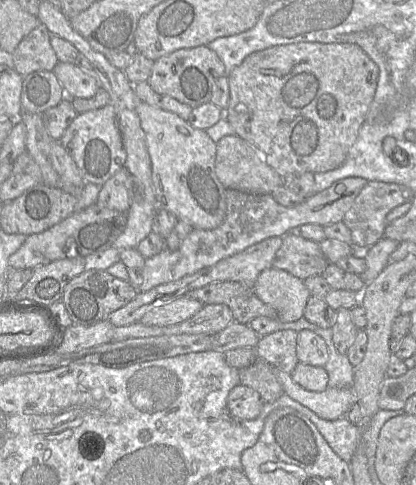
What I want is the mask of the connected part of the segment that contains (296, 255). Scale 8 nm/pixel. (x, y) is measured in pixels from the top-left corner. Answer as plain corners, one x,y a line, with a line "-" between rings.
290,233
282,237
282,239
282,245
272,261
273,268
285,270
301,280
305,280
311,276
319,276
324,272
329,263
318,242

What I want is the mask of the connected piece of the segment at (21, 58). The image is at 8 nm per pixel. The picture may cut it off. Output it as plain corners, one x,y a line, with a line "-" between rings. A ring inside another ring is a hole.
40,22
25,36
12,53
13,68
27,76
36,71
53,71
59,62
51,46
50,32

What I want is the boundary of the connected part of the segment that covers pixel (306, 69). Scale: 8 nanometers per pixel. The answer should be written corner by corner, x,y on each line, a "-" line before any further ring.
299,42
266,48
248,55
243,62
228,74
229,104
227,107
227,121
235,134
251,144
264,158
266,163
281,177
293,173
321,173
336,169
346,159
348,152
355,143
359,129
366,120
373,102
379,68
375,62
356,44
349,43
312,43

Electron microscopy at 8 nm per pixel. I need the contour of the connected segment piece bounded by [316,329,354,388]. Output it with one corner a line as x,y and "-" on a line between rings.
320,329
317,334
326,342
329,359
324,366
328,373
329,388
353,388
354,367
350,364
347,355
340,354
333,343
331,329

